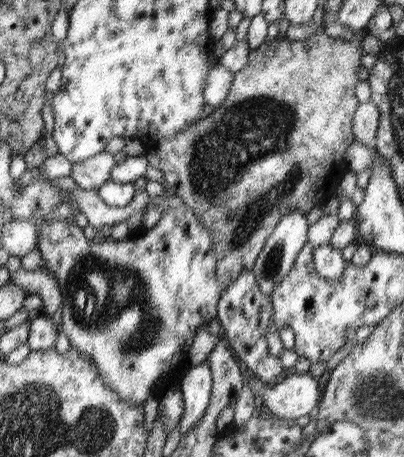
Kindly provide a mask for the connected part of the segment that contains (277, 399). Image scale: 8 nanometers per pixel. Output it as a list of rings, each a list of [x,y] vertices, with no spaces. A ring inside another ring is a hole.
[[[294,370],[271,387],[265,387],[257,379],[253,381],[255,393],[261,393],[263,406],[281,419],[295,421],[298,417],[309,415],[317,407],[320,398],[319,379],[309,372],[299,374]]]

